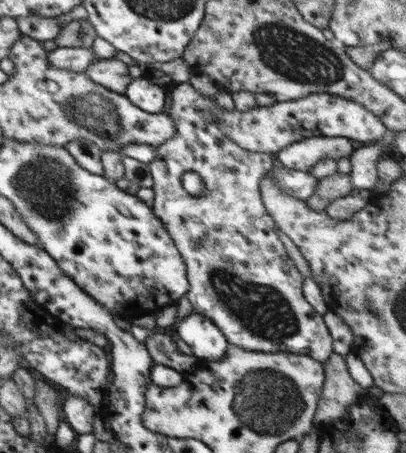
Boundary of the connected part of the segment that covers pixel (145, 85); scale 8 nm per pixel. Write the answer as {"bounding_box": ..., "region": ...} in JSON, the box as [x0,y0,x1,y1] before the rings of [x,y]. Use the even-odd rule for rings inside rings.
{"bounding_box":[124,79,166,114],"region":[[[131,79],[124,94],[132,104],[150,114],[162,113],[166,106],[166,92],[149,79]]]}

